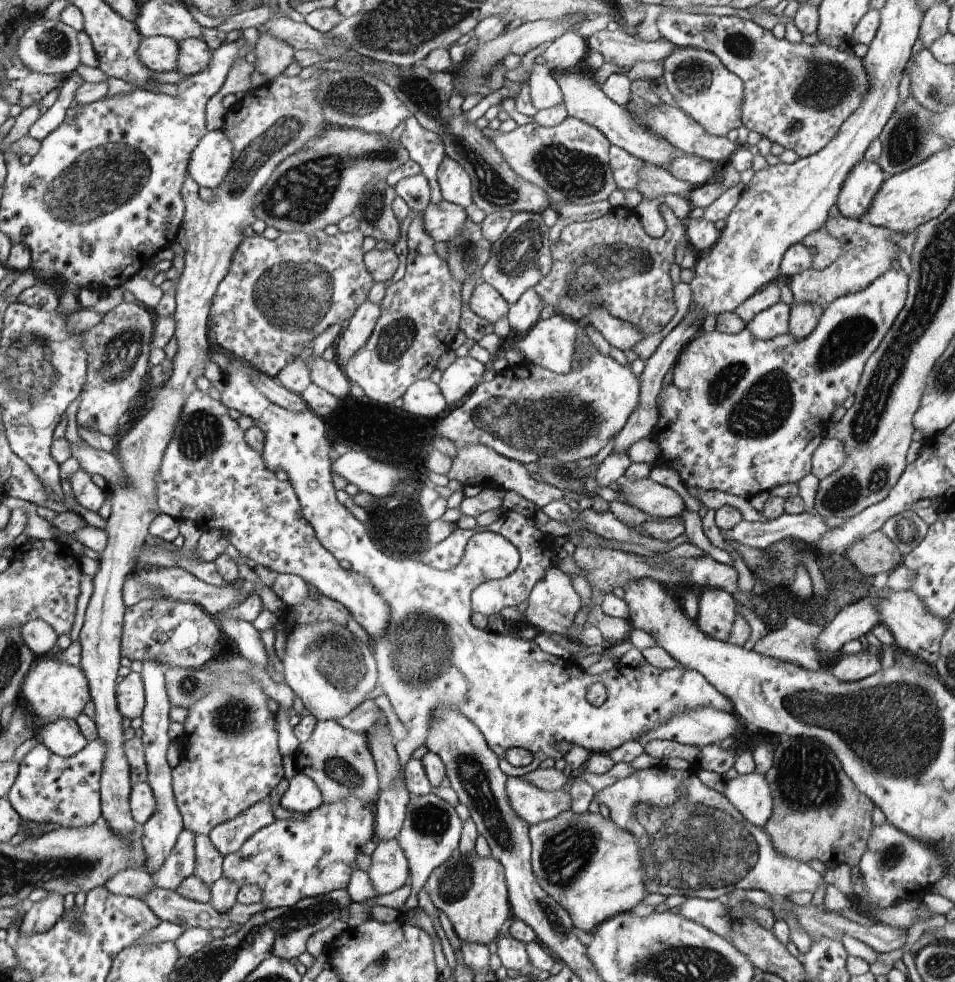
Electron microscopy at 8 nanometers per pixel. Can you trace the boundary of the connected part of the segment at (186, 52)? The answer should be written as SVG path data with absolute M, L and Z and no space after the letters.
M186 39L180 44L181 54L174 71L183 75L195 75L203 71L210 62L214 50L202 39Z

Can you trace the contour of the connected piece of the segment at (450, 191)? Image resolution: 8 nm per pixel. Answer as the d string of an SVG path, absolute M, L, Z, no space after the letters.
M445 156L437 170L437 181L444 199L467 207L473 203L470 175L452 157Z

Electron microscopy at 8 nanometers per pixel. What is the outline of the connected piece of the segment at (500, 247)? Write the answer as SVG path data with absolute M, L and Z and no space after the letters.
M519 212L510 219L504 234L493 242L490 258L481 274L484 282L496 288L509 305L516 304L528 288L548 274L552 264L549 232L541 213Z

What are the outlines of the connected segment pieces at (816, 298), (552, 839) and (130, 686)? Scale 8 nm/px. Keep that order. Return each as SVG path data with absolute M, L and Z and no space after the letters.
M842 214L837 217L829 216L825 220L825 227L840 241L843 253L838 260L824 270L817 271L812 268L787 280L794 289L795 298L792 307L798 303L818 303L826 308L833 300L841 296L864 290L892 268L890 262L893 258L897 259L900 247L892 241L890 231L886 227L875 227L862 219L845 217Z
M570 808L562 811L555 819L529 825L529 837L534 876L540 886L566 909L574 926L584 932L592 933L606 919L630 911L648 894L638 839L631 832L620 828L611 818L602 817L601 813L577 813Z
M130 671L116 688L119 713L123 718L136 718L143 715L146 706L146 685L141 673Z

